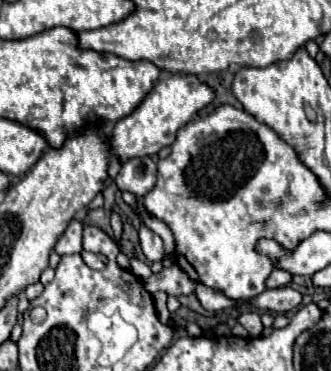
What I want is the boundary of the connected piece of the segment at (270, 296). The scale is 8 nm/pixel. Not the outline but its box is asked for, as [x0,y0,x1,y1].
[252,287,302,313]

